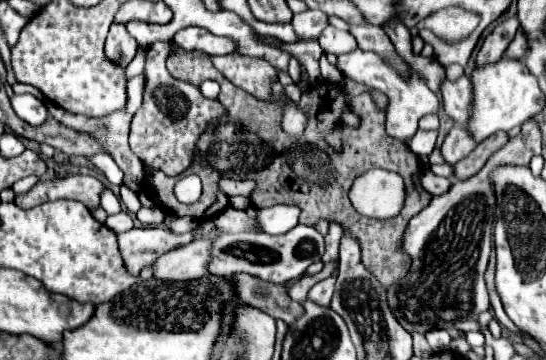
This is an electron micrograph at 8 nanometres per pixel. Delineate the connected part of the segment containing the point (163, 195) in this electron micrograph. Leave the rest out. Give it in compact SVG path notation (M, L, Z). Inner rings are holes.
M177 48L173 56L169 56L166 62L167 70L174 78L189 82L199 87L205 80L219 82L221 92L217 100L225 108L225 116L211 122L211 126L205 128L201 138L197 140L195 158L193 164L183 172L185 174L199 174L203 180L203 196L197 204L181 204L173 196L173 186L181 178L179 176L167 176L161 170L153 170L149 166L145 168L145 190L153 192L159 200L159 204L165 210L175 212L177 216L191 216L193 220L209 220L227 208L227 194L219 188L219 180L225 176L231 178L251 178L257 182L257 190L251 194L253 206L275 206L275 204L295 204L301 208L301 224L313 226L317 220L325 218L329 222L337 222L343 226L343 230L349 230L353 236L359 238L361 244L361 260L363 266L383 284L389 286L391 282L397 282L405 274L405 266L397 268L399 258L403 258L397 252L397 244L405 232L407 222L413 214L417 214L425 204L429 204L429 192L421 188L421 166L413 162L413 152L405 142L393 140L385 132L385 112L377 108L373 96L369 92L361 94L361 134L353 134L353 130L345 130L343 134L343 152L337 154L323 142L323 134L333 130L337 124L341 126L341 110L345 104L345 94L339 86L321 82L311 88L309 94L305 94L299 102L301 110L309 116L309 130L305 130L305 136L301 140L291 140L279 126L281 120L281 108L273 102L263 102L241 88L233 86L209 60L203 52L185 52ZM233 130L235 138L227 138ZM371 168L383 168L391 170L403 176L405 182L405 204L403 210L393 220L375 220L361 216L347 198L347 192L355 178L365 174ZM425 198L425 204L423 204Z

